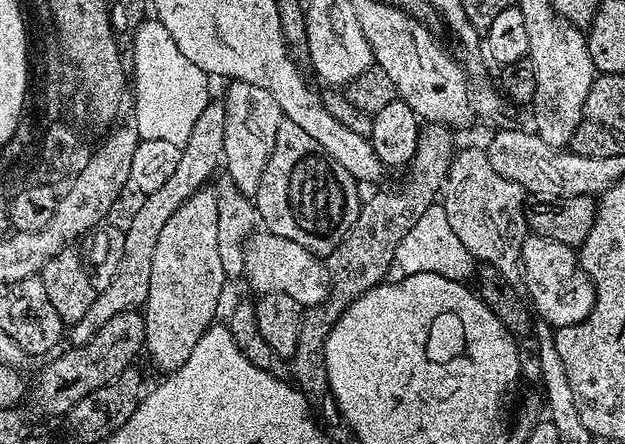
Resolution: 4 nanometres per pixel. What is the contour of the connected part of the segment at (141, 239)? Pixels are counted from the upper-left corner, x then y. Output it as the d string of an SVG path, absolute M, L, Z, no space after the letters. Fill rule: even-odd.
M210 100L205 110L198 116L190 132L190 138L181 147L178 167L171 174L169 181L161 189L147 193L140 208L135 212L129 224L126 224L124 237L126 238L126 254L120 272L115 276L110 287L97 293L96 300L84 318L73 325L70 336L75 343L88 341L94 333L102 328L118 313L129 311L145 303L148 299L150 274L153 273L154 251L158 238L166 221L178 210L182 203L205 187L210 176L223 161L225 146L225 108L223 101ZM73 332L73 334L72 334Z

